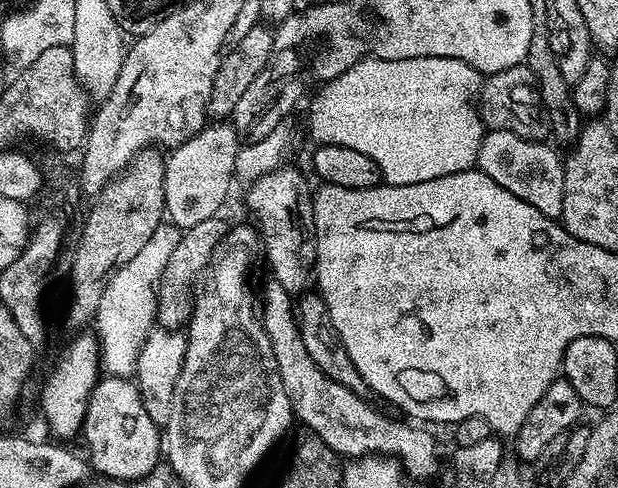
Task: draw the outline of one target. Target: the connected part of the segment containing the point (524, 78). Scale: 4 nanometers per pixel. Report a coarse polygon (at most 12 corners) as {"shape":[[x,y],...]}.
{"shape":[[526,65],[481,83],[478,115],[487,131],[530,142],[551,137],[550,119]]}

